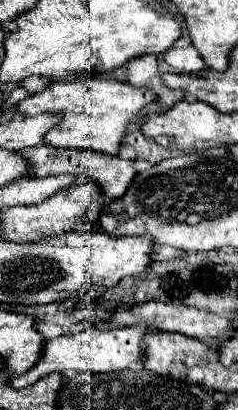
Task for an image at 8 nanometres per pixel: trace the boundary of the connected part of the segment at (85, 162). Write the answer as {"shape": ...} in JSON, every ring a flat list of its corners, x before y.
{"shape":[[42,144,36,148,24,148,20,150,20,154,28,158,32,164,30,176,54,176,54,174,72,172,78,178,94,178,108,200,122,198,122,194,126,194,128,186,132,184,132,178,136,176,134,160,122,160,120,156,110,156,110,154,96,154,94,150,56,150,48,144]]}

